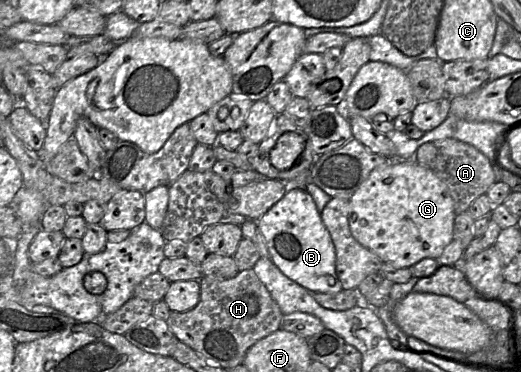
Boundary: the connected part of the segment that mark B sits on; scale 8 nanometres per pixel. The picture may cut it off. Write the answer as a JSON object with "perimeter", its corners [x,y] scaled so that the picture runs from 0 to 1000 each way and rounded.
{"perimeter":[[[559,508],[493,594],[509,640],[516,694],[553,747],[585,777],[614,788],[658,780],[645,737],[645,677],[614,570],[585,508]]]}

